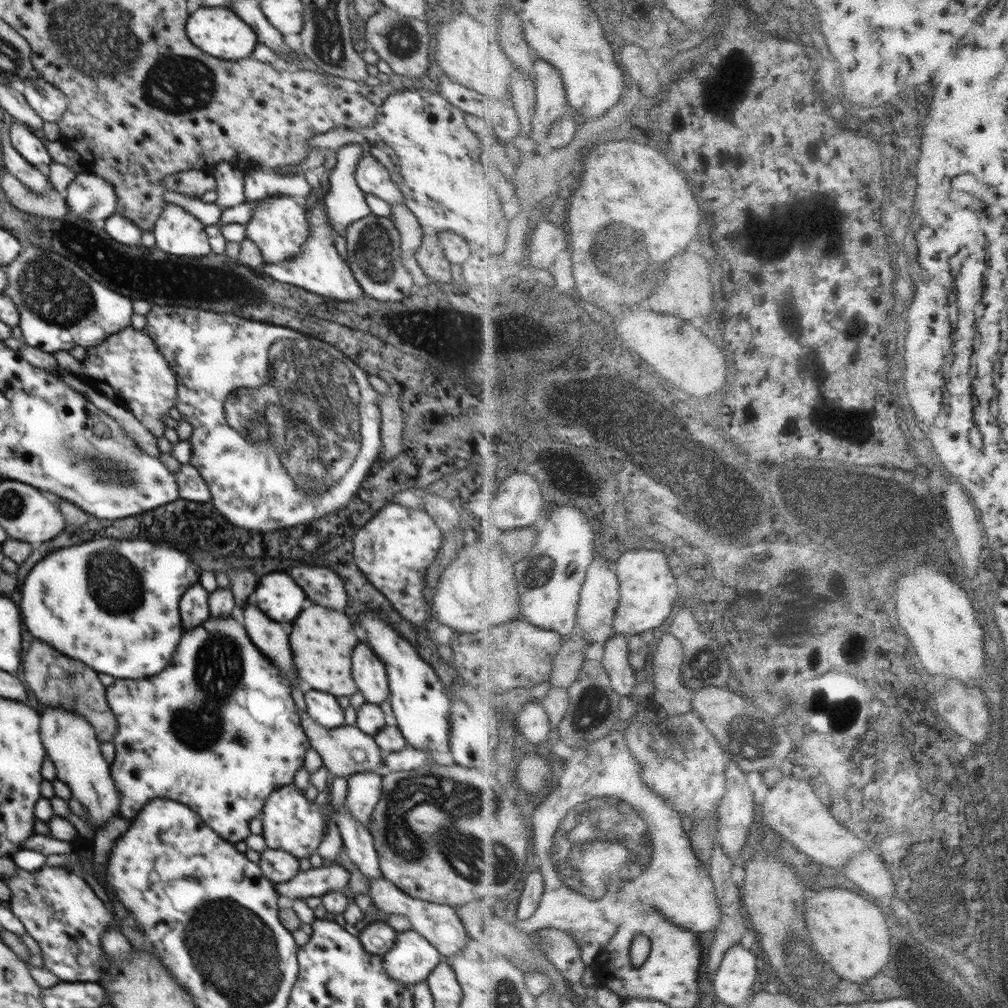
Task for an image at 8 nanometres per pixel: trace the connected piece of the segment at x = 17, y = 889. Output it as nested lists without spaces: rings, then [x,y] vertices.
[[[45,865],[35,872],[18,868],[12,877],[2,882],[12,892],[10,910],[38,943],[44,966],[56,974],[60,982],[101,982],[105,974],[105,953],[100,939],[111,926],[114,914],[85,880],[67,868]]]

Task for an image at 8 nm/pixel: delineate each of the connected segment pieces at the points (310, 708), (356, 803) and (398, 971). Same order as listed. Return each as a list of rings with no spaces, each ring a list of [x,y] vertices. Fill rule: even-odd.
[[[305,689],[307,713],[323,728],[338,728],[344,725],[344,709],[333,694],[320,690]]]
[[[357,772],[347,779],[346,808],[360,825],[370,825],[370,817],[382,796],[382,777],[374,772]]]
[[[410,929],[396,934],[394,947],[383,956],[383,967],[395,981],[411,988],[417,982],[426,981],[428,975],[441,960],[442,956],[438,953],[438,950],[428,943],[424,936]]]

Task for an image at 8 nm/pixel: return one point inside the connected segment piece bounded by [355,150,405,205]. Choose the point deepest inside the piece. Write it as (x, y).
(371, 175)

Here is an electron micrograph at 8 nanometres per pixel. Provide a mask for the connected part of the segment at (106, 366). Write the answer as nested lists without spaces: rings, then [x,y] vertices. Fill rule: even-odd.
[[[128,327],[87,350],[88,356],[81,362],[87,381],[106,389],[110,399],[134,414],[155,437],[164,436],[167,426],[162,417],[176,405],[177,378],[152,338],[144,331]]]

